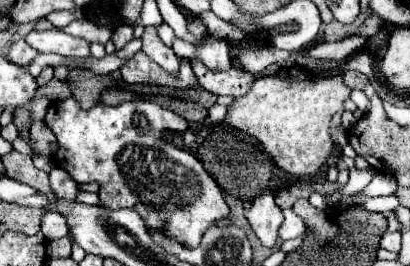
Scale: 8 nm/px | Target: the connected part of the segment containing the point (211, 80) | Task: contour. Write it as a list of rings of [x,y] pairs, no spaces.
[[[197,57],[191,59],[191,67],[193,67],[193,73],[197,75],[203,89],[207,89],[215,95],[229,95],[229,97],[235,97],[235,99],[245,95],[249,91],[251,83],[257,77],[273,75],[281,69],[279,65],[271,65],[271,67],[267,67],[265,71],[261,71],[257,75],[251,75],[251,73],[235,67],[228,71],[213,71],[213,69],[205,67]]]

